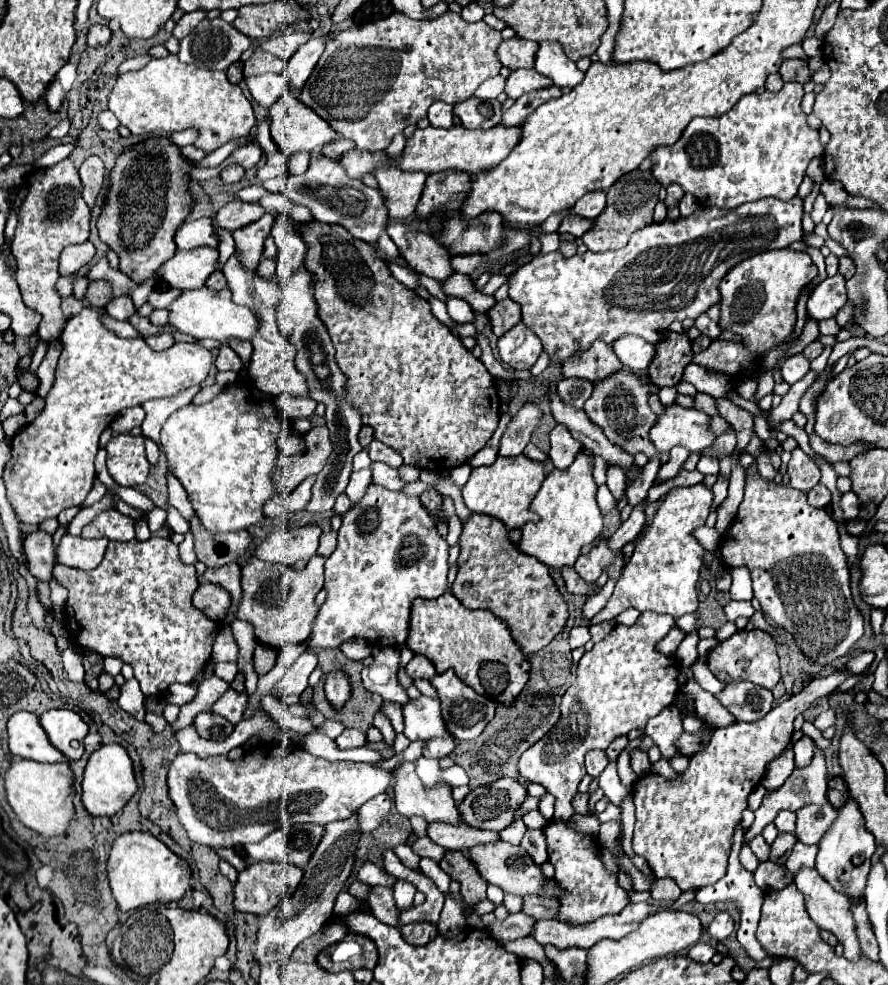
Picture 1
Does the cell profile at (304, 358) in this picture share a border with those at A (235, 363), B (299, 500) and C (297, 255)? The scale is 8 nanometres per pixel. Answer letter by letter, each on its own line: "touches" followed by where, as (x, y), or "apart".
A: apart
B: touches (311, 492)
C: touches (291, 277)

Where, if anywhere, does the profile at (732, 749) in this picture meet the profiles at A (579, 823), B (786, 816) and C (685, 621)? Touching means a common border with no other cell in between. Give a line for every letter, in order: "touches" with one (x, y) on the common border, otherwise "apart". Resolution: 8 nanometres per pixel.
A: apart
B: apart
C: apart

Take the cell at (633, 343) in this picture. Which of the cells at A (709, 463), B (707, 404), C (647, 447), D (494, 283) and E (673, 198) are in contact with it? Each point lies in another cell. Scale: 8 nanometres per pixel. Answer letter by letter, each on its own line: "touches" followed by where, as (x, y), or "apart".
A: apart
B: apart
C: touches (632, 370)
D: apart
E: apart

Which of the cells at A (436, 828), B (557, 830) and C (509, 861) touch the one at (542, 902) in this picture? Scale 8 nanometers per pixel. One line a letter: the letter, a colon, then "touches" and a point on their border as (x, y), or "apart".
A: apart
B: touches (557, 908)
C: touches (539, 895)

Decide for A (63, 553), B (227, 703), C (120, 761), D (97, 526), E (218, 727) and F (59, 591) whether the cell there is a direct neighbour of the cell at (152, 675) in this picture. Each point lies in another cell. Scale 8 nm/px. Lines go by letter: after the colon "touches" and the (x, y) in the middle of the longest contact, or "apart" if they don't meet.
A: touches (84, 569)
B: apart
C: apart
D: touches (121, 541)
E: apart
F: touches (63, 587)

